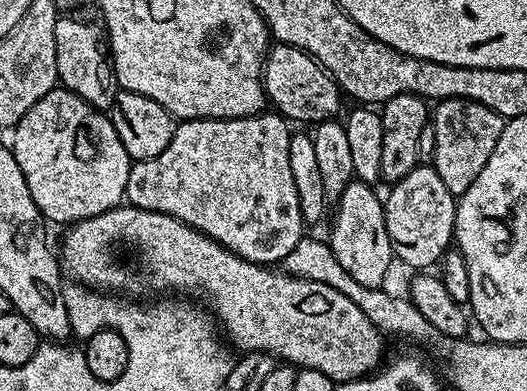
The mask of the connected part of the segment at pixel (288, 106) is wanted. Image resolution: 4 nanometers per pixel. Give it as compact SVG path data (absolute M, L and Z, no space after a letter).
M275 43L270 46L267 59L263 63L262 83L268 102L292 122L318 123L334 118L339 109L339 84L308 53L292 45Z

